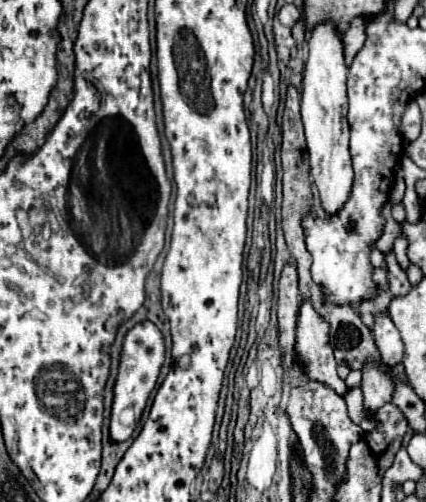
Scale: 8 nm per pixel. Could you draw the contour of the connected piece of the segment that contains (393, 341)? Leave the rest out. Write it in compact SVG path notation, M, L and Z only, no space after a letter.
M377 313L373 323L373 339L385 365L393 367L403 359L403 341L399 329L393 325L389 313Z

